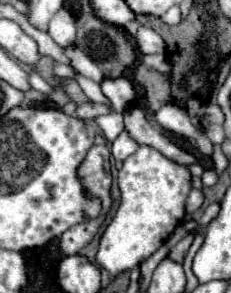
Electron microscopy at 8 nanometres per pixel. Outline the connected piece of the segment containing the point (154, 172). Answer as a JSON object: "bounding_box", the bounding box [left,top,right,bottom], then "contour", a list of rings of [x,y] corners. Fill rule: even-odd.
{"bounding_box":[96,145,192,275],"contour":[[[140,145],[134,155],[124,159],[118,173],[118,187],[122,193],[120,207],[100,239],[96,255],[98,265],[110,271],[110,275],[118,275],[140,265],[160,245],[164,245],[164,241],[184,221],[184,203],[192,189],[192,181],[190,171],[184,169],[184,165],[176,165],[176,161],[168,161],[160,151]]]}

